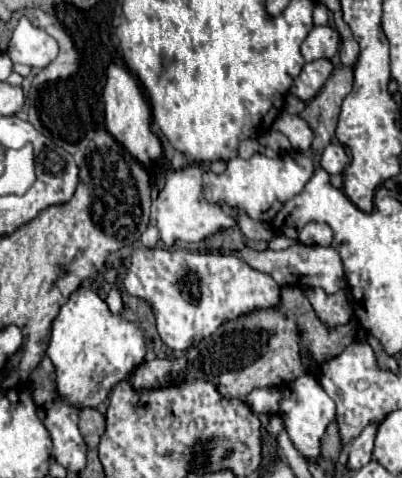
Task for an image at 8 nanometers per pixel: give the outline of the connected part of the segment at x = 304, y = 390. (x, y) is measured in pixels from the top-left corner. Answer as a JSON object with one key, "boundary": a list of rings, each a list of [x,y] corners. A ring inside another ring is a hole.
{"boundary":[[[305,373],[299,379],[295,379],[293,383],[281,387],[281,391],[283,391],[283,399],[279,401],[279,415],[285,421],[289,439],[293,441],[295,449],[303,457],[307,457],[309,461],[319,459],[319,455],[321,455],[321,437],[323,437],[327,425],[335,419],[333,399],[323,391],[323,387],[317,383],[317,379],[309,373]]]}

